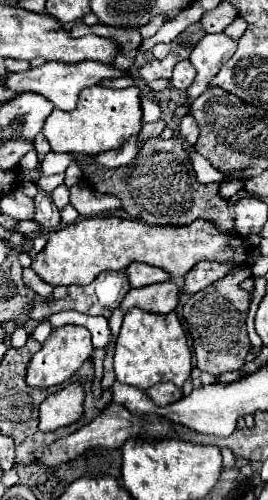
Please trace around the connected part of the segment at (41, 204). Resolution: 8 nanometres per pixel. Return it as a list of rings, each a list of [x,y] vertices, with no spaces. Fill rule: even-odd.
[[[39,192],[39,194],[35,196],[35,206],[37,206],[37,210],[35,210],[35,220],[43,226],[43,230],[53,228],[53,226],[59,224],[59,220],[61,220],[61,218],[59,218],[59,210],[57,210],[57,206],[53,204],[49,192]]]

